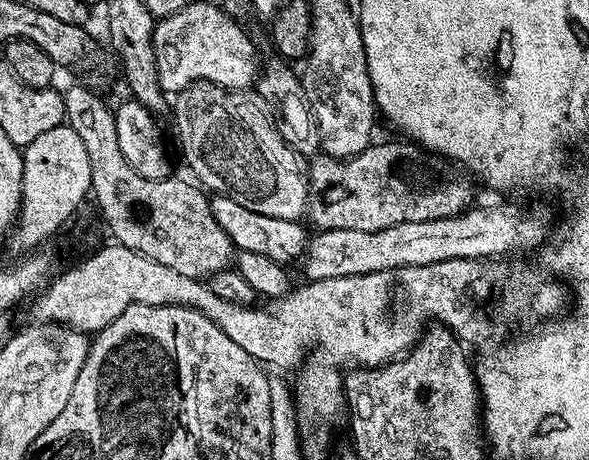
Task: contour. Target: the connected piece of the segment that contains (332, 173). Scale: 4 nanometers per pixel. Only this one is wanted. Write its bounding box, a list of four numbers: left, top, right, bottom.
[305,141,473,233]

